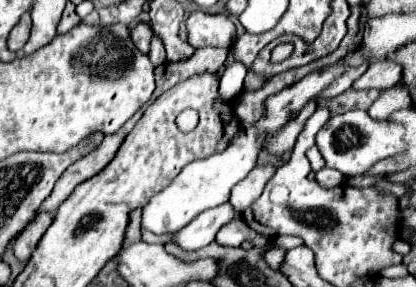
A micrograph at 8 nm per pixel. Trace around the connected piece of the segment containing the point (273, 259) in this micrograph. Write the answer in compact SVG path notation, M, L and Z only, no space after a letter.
M273 248L273 250L267 250L265 252L265 260L267 264L273 268L273 270L279 270L283 260L285 260L285 250L283 248Z

